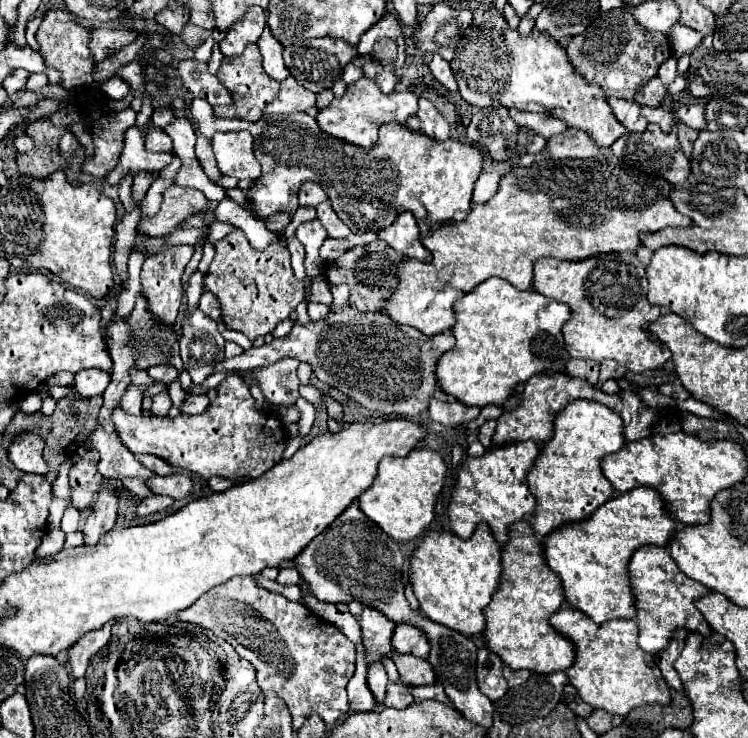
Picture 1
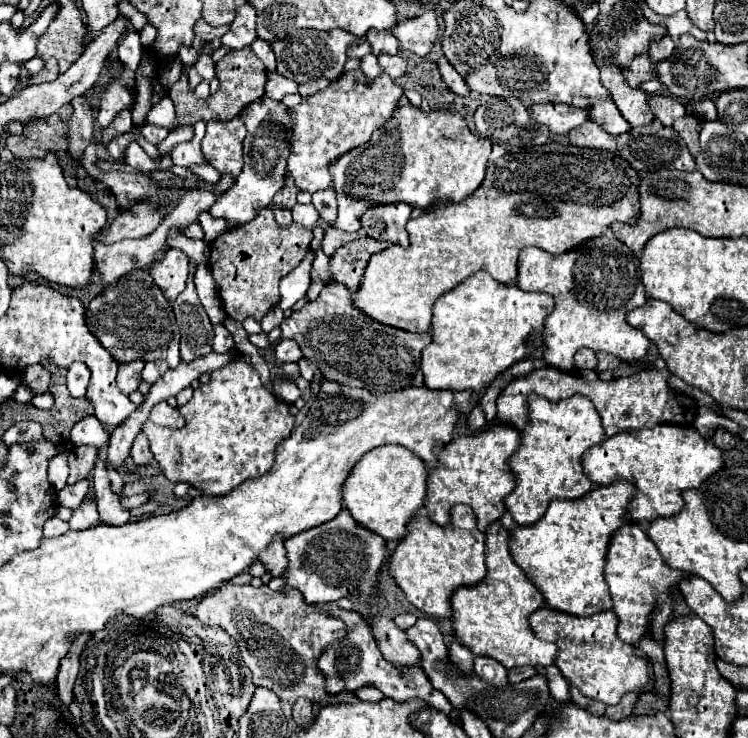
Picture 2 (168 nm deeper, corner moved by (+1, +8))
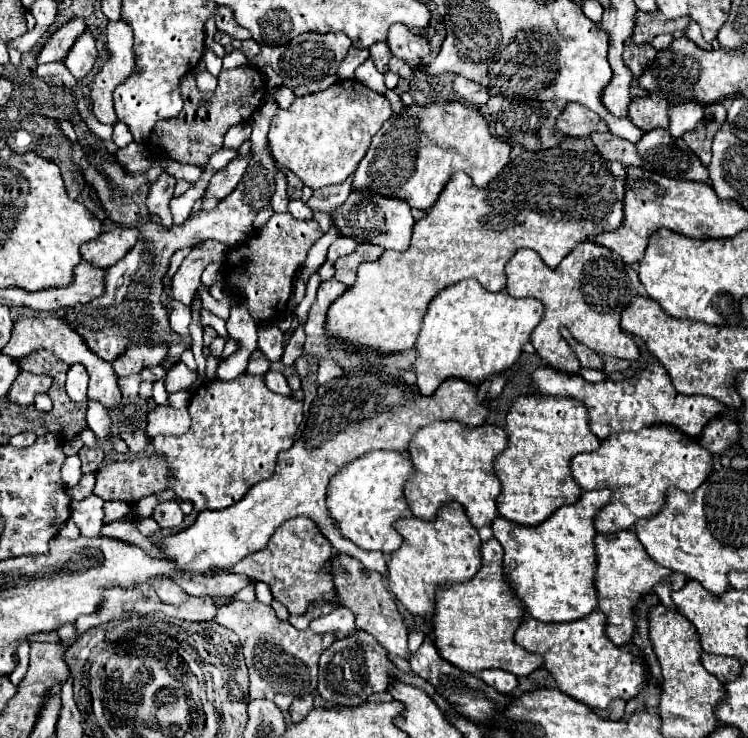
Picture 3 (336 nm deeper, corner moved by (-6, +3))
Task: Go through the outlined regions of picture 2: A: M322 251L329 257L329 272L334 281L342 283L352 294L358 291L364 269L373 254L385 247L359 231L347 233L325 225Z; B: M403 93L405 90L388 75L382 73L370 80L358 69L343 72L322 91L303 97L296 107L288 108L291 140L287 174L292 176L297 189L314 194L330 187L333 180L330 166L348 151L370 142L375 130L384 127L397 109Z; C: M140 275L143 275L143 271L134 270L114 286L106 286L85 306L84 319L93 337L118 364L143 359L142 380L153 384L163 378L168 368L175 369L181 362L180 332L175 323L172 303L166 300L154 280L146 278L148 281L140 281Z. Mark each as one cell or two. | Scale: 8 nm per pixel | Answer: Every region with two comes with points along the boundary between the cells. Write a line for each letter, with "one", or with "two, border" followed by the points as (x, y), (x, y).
A: two, border (366, 236), (349, 240), (340, 246), (329, 258)
B: one
C: two, border (145, 362), (147, 360), (162, 359), (169, 367)

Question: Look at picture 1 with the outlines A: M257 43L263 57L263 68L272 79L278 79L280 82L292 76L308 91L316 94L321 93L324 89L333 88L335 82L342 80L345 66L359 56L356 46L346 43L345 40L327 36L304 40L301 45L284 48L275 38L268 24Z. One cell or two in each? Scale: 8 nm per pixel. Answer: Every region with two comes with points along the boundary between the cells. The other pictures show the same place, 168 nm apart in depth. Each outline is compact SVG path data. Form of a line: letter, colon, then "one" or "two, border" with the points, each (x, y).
A: two, border (284, 48), (282, 51), (283, 61), (290, 75)

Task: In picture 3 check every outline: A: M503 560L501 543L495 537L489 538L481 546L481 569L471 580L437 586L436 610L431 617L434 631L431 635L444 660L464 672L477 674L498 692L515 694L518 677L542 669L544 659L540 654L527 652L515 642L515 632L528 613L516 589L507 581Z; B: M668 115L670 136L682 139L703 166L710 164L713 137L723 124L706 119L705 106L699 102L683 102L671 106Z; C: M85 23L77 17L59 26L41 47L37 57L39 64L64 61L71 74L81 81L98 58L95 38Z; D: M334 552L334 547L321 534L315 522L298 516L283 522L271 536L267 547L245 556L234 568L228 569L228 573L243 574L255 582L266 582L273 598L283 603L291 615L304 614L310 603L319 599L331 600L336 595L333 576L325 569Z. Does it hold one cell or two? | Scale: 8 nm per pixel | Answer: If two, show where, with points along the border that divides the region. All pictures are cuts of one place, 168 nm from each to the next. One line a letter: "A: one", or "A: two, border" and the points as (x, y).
A: two, border (476, 673), (479, 670), (494, 667), (510, 671), (517, 677)
B: two, border (704, 118), (689, 129), (682, 138)
C: two, border (86, 31), (84, 30), (70, 45), (64, 60)
D: one

